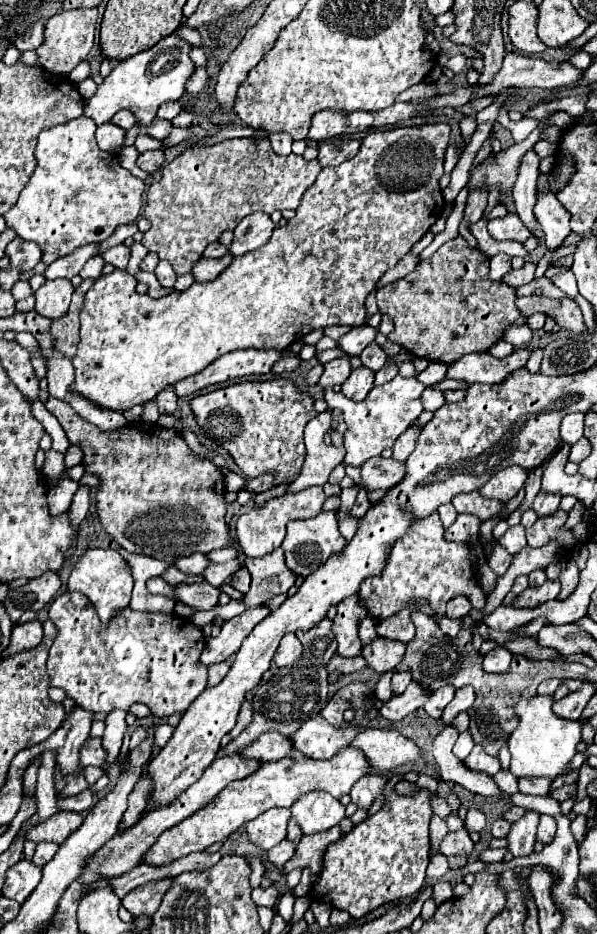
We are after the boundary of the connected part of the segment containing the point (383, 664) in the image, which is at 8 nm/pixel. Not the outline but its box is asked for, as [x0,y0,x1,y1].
[362,638,406,674]

